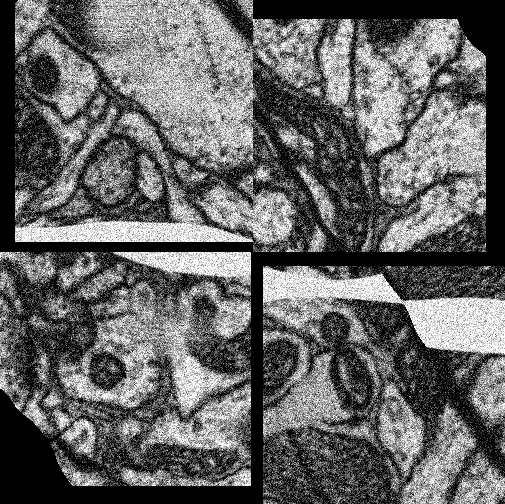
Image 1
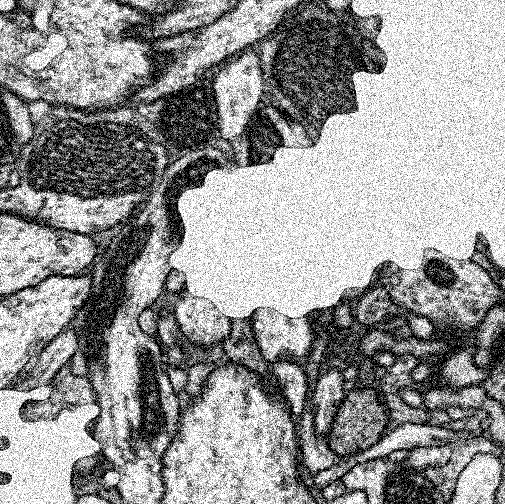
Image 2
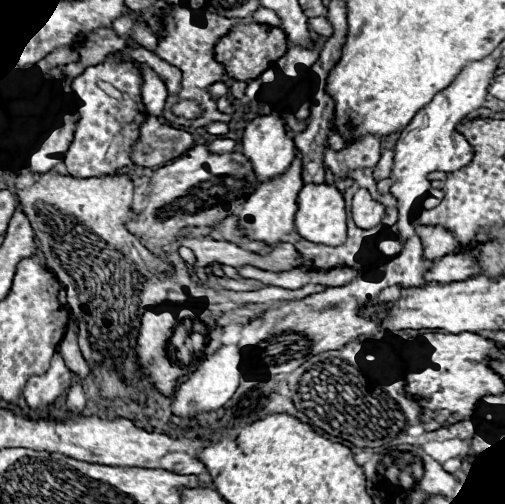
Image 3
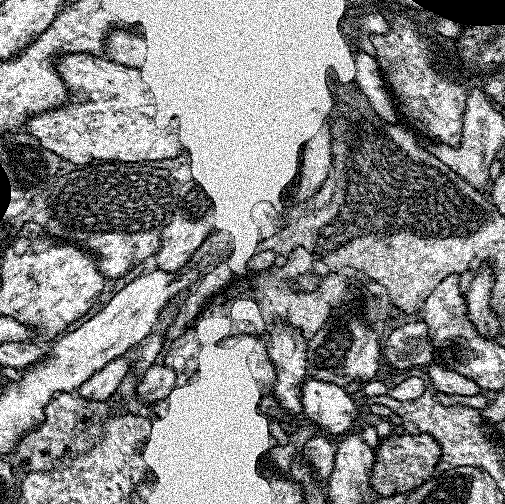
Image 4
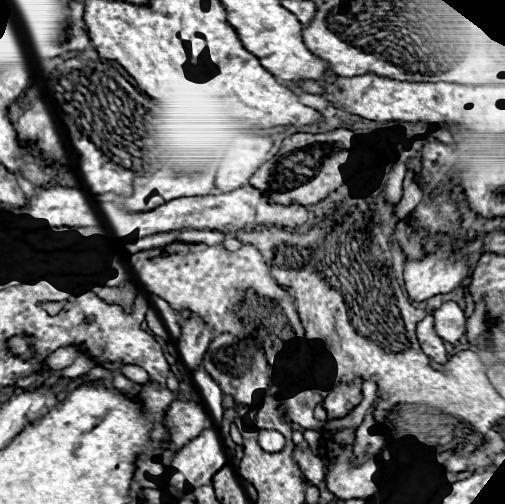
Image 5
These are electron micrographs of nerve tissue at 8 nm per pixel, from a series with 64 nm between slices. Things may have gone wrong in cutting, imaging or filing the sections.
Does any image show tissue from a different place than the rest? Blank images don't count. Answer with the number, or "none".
none

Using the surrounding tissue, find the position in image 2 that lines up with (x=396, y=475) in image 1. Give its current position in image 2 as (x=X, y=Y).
(x=260, y=48)

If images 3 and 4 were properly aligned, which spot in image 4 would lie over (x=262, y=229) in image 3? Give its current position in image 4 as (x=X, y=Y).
(x=282, y=323)

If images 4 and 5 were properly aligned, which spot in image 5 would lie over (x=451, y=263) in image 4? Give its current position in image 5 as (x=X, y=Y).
(x=369, y=359)

